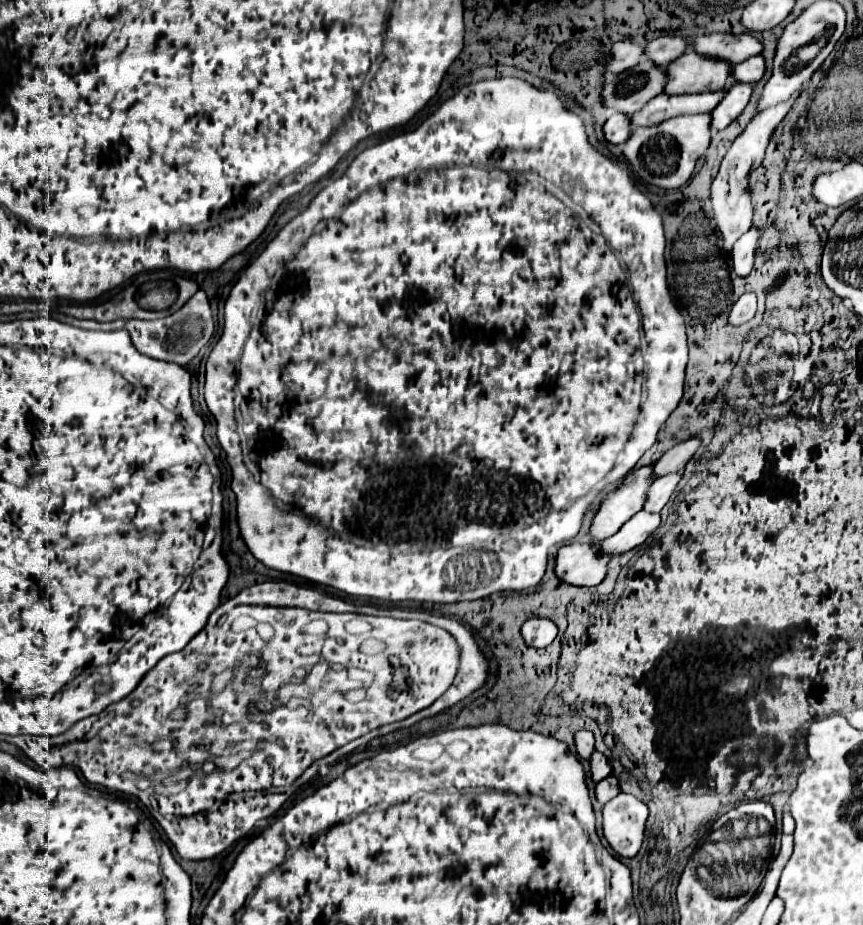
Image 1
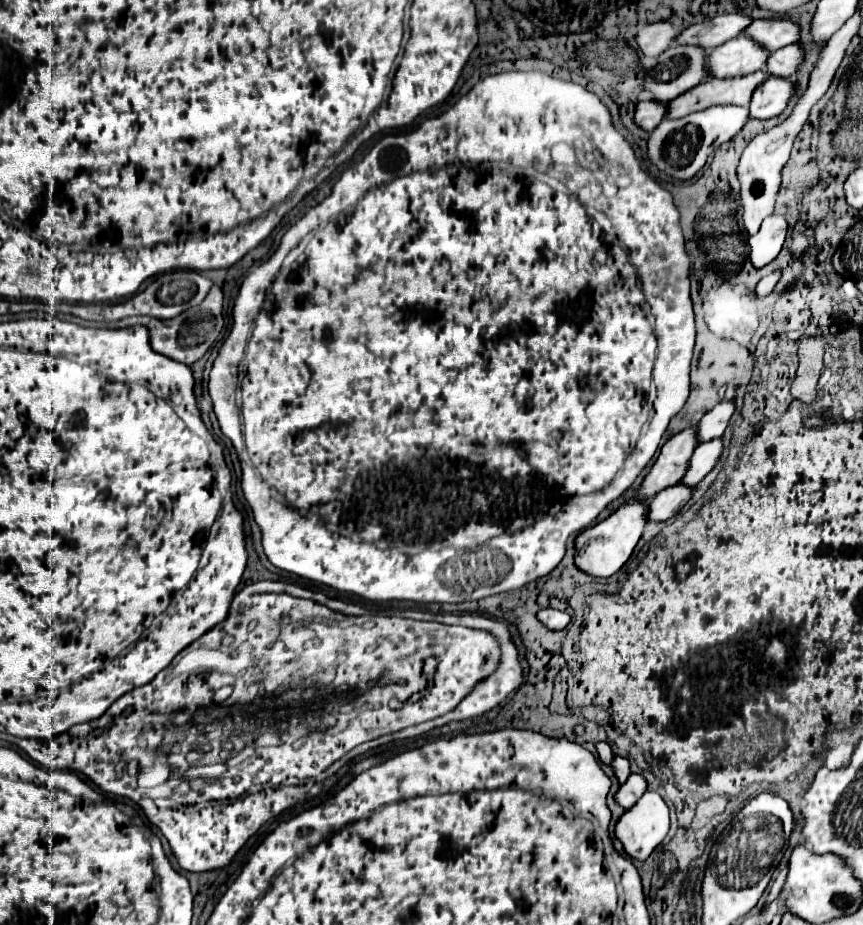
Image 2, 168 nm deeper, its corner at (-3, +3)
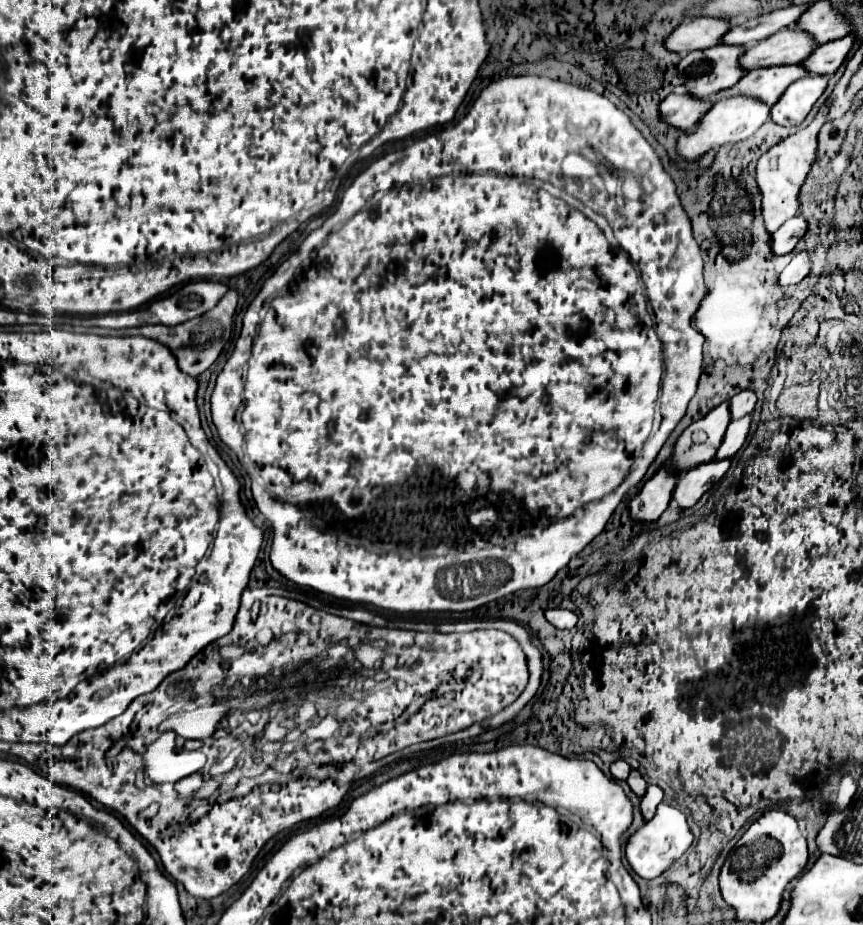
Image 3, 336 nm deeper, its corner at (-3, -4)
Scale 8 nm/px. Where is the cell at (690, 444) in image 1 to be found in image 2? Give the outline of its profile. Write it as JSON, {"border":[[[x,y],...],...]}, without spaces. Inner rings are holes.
{"border":[[[721,402],[711,412],[707,412],[697,424],[697,444],[709,442],[713,438],[721,438],[733,410],[735,410],[733,402]]]}

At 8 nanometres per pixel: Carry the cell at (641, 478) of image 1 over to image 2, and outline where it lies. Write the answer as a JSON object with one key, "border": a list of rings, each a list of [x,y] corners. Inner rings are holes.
{"border":[[[695,426],[669,438],[663,444],[657,460],[649,466],[641,486],[637,488],[635,498],[651,500],[661,490],[675,486],[675,482],[679,482],[679,478],[685,474],[687,458],[691,458],[693,450],[695,450]]]}

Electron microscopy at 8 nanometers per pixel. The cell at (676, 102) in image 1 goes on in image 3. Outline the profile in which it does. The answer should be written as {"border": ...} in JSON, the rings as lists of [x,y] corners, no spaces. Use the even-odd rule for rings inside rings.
{"border":[[[773,65],[773,67],[759,67],[753,69],[735,89],[727,89],[725,93],[715,93],[715,99],[725,97],[727,93],[755,93],[755,97],[763,97],[769,105],[775,105],[785,89],[801,79],[807,77],[809,71],[803,65]]]}

